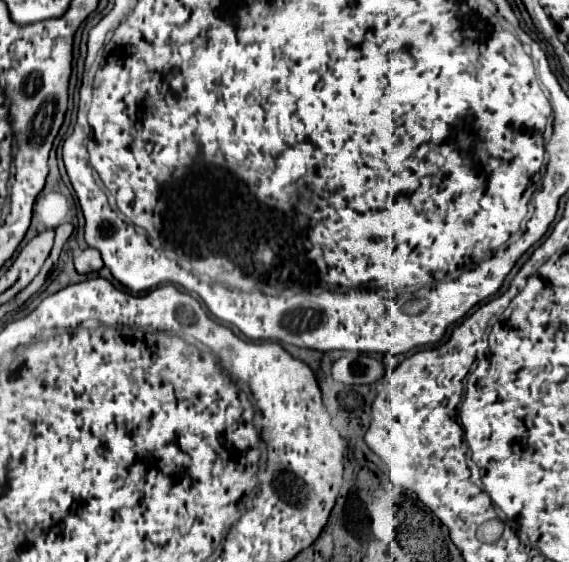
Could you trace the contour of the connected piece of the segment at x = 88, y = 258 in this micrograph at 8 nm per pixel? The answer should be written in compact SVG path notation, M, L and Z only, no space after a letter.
M95 248L83 250L79 256L75 256L75 268L77 268L79 274L89 274L89 272L101 270L103 268L103 260L101 260L99 250L95 250Z

